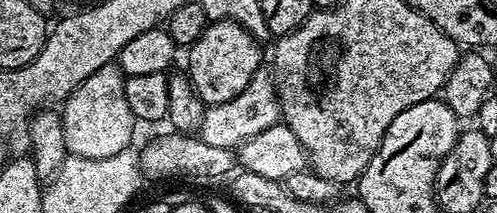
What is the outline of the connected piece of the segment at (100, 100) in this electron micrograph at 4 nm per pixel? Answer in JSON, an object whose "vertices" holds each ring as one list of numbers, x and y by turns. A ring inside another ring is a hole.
{"vertices":[[115,63,107,64,94,70,94,74,90,74,90,78,86,78,86,82,78,85,67,100,63,101,60,121,64,127,66,146,71,155,82,158,114,158,114,154,129,151,131,144,128,143,132,140,132,127,137,127,138,121,133,116,130,105,126,103,125,79,125,75]]}

